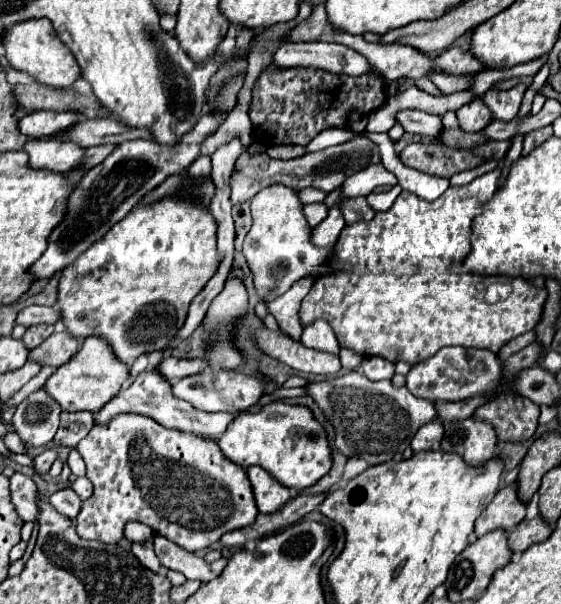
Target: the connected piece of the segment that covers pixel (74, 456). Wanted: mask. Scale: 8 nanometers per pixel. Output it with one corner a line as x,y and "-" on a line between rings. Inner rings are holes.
76,449
68,457
68,465
70,465
70,469
72,469
72,473
76,477
82,477
86,473
86,465
84,465
84,461
82,461
82,457
80,457
80,453

